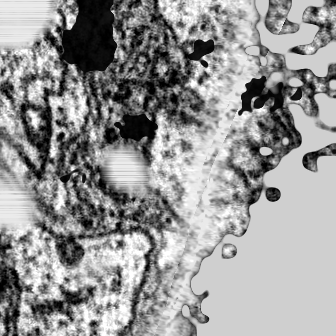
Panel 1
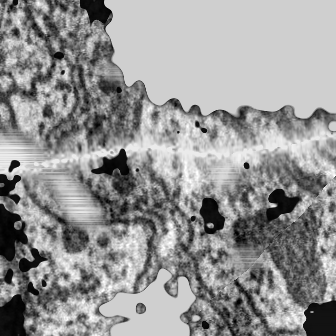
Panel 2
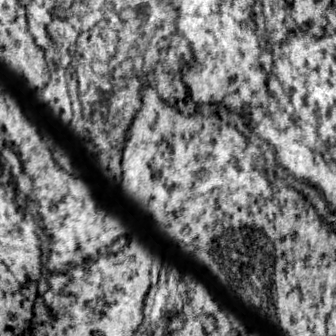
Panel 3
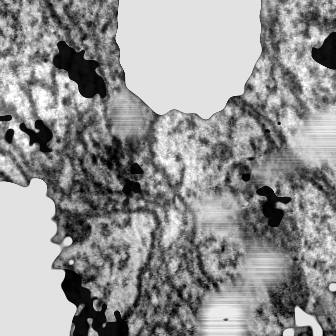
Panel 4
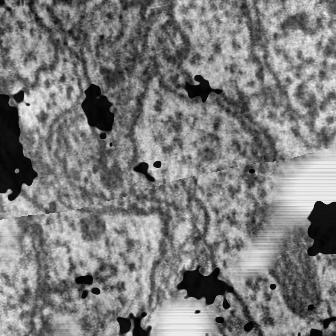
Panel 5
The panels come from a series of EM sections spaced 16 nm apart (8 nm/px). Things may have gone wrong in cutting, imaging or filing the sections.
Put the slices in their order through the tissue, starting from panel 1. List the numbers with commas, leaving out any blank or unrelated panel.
1, 4, 2, 5, 3

